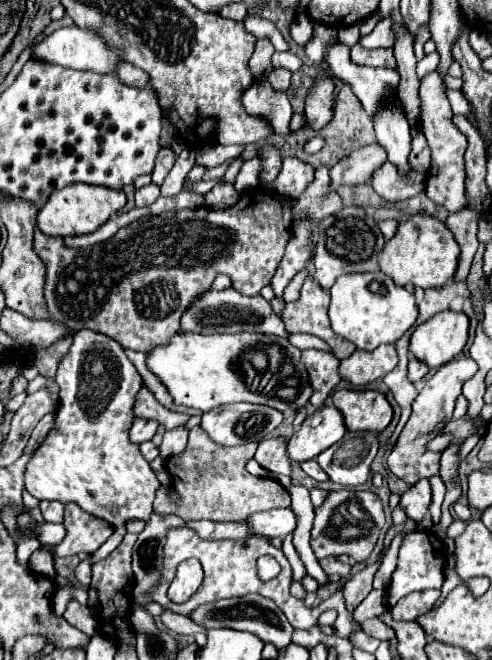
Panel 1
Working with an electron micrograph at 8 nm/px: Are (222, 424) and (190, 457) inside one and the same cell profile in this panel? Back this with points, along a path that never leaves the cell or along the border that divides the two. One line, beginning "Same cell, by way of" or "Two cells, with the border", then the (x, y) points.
Two cells, with the border (200, 426), (212, 441), (226, 447), (244, 445), (244, 443), (249, 442), (257, 444)

